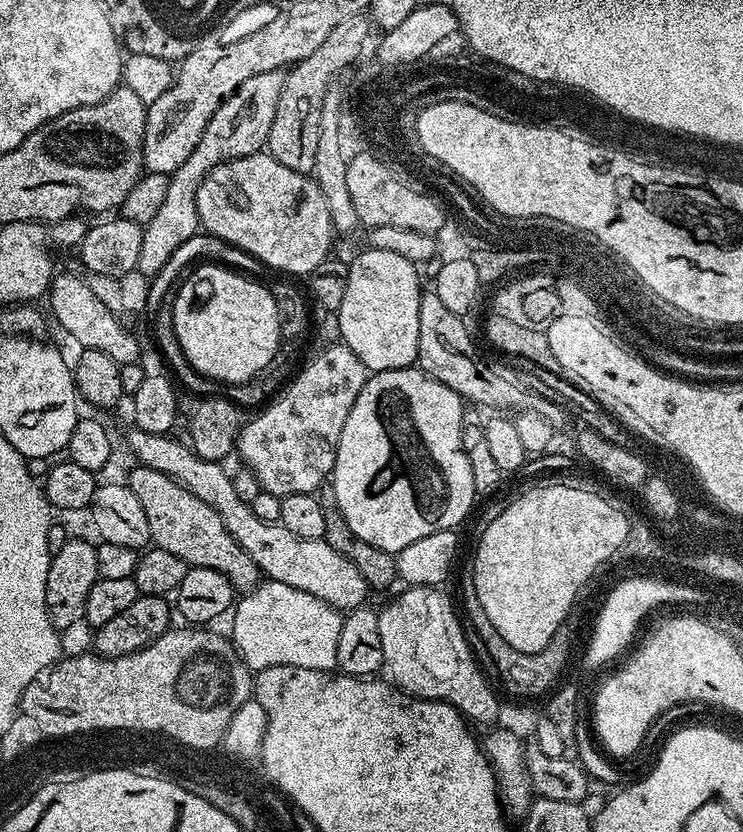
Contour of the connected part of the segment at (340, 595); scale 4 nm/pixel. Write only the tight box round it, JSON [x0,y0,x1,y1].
[126,427,370,610]

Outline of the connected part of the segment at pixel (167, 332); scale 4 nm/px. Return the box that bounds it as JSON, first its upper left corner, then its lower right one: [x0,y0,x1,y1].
[154,298,293,410]

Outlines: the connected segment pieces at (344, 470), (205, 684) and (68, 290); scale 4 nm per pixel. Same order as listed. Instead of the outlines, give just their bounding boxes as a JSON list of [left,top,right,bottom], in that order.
[[330,367,478,554],[19,626,254,750],[46,272,141,365]]

